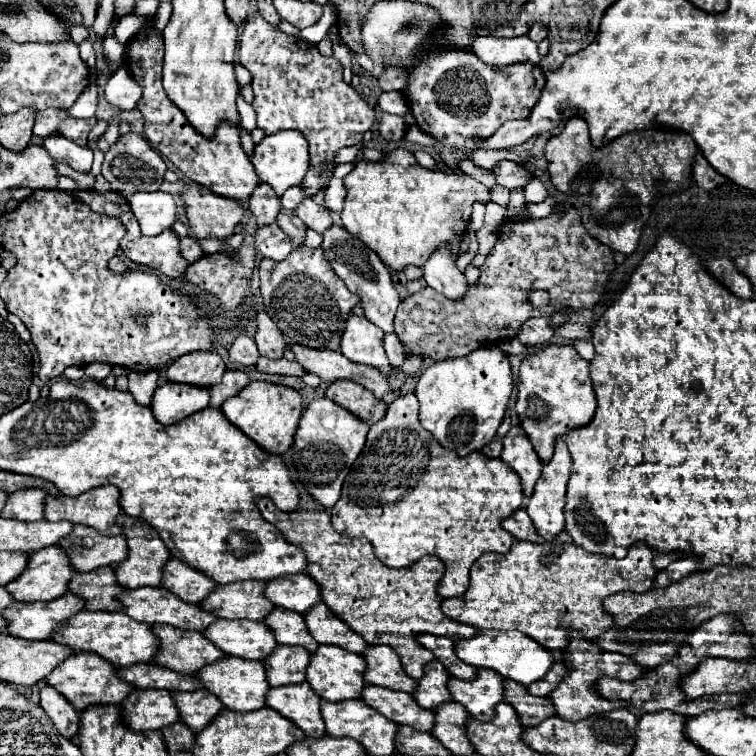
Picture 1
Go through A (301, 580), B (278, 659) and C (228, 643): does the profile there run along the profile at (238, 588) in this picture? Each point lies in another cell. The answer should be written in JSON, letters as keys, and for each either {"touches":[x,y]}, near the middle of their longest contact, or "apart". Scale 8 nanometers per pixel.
{"A":{"touches":[266,596]},"B":"apart","C":{"touches":[239,618]}}

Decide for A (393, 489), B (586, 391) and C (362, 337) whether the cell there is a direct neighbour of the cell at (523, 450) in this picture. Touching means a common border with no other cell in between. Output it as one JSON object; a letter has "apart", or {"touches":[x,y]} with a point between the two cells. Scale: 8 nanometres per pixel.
{"A":{"touches":[516,475]},"B":{"touches":[531,444]},"C":"apart"}

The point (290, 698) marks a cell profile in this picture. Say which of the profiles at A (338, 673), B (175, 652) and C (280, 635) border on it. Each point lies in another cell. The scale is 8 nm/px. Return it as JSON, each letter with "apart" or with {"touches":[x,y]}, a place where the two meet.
{"A":{"touches":[312,690]},"B":"apart","C":"apart"}

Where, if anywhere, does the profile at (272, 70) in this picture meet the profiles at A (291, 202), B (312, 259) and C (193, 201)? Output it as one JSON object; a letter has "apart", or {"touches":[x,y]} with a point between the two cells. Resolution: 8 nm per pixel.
{"A":{"touches":[302,191]},"B":"apart","C":"apart"}

